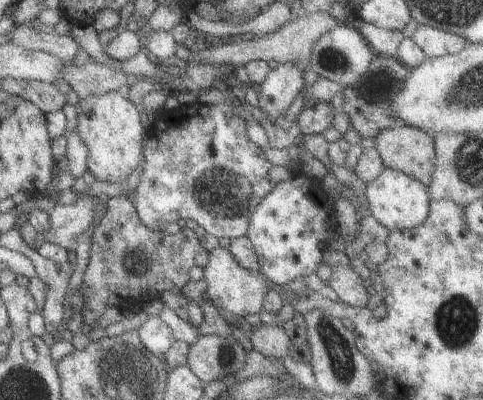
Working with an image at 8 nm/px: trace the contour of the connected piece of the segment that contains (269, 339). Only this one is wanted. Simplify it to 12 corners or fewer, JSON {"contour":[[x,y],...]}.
{"contour":[[281,325],[251,327],[255,352],[283,360],[290,342]]}

